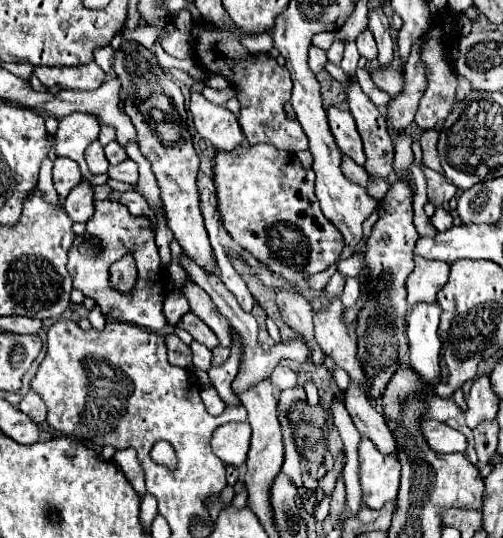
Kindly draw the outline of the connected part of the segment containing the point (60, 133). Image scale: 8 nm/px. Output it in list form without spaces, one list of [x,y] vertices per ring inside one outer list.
[[[73,113],[65,119],[61,119],[59,129],[53,135],[57,157],[69,157],[75,163],[79,163],[83,178],[93,186],[106,184],[109,179],[107,174],[93,175],[87,169],[87,163],[83,157],[83,151],[97,139],[97,135],[99,135],[97,119],[93,115],[85,115],[85,113]]]

